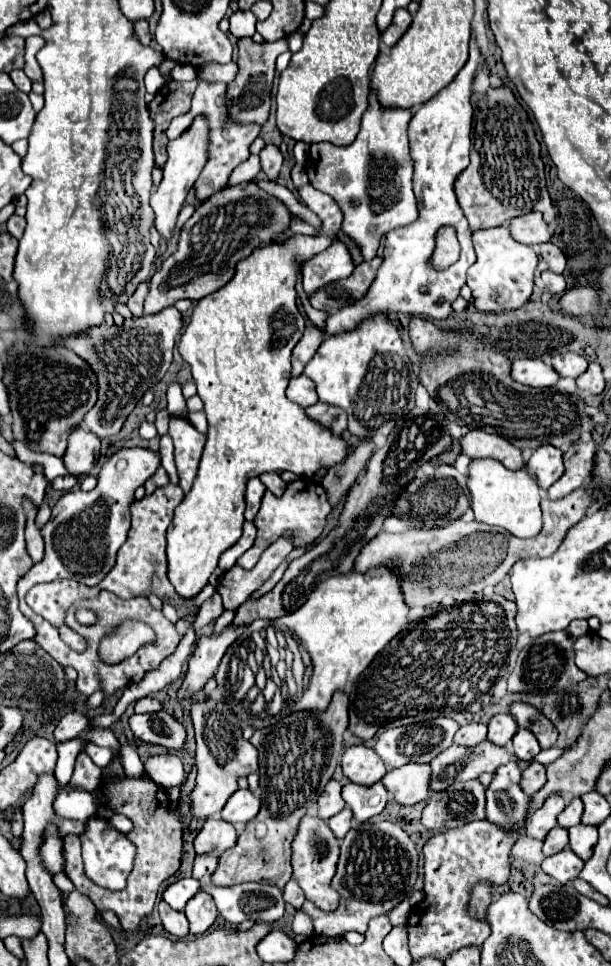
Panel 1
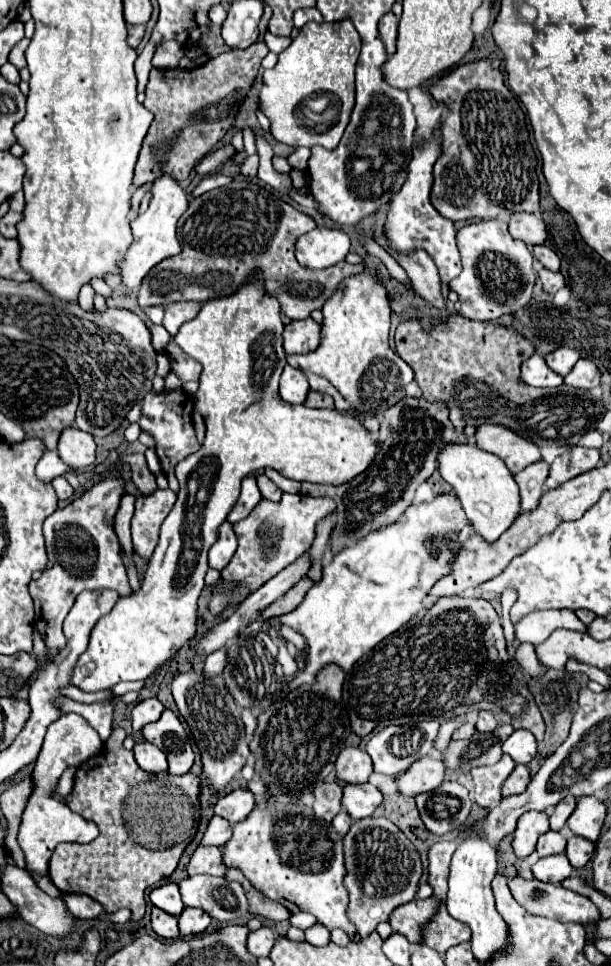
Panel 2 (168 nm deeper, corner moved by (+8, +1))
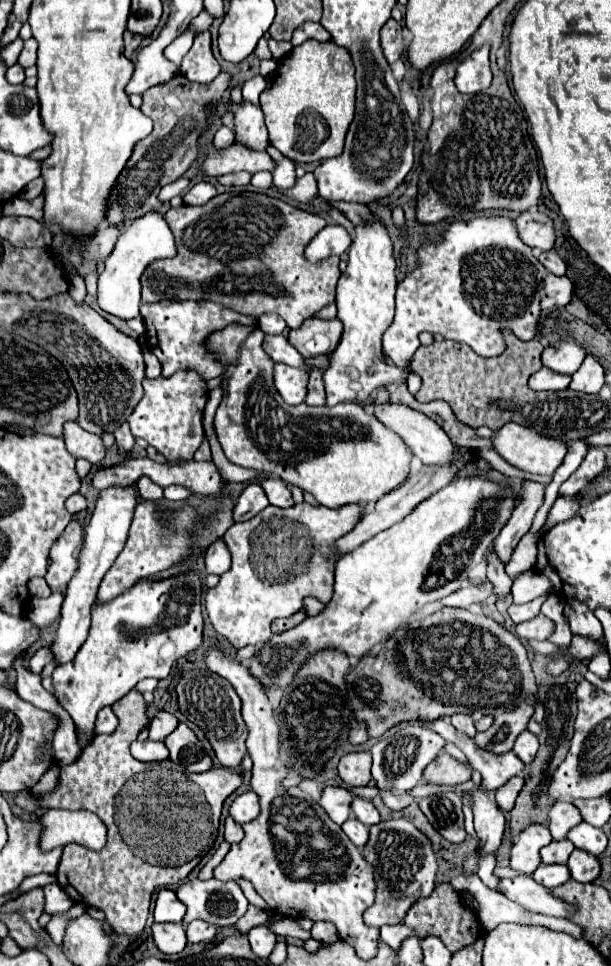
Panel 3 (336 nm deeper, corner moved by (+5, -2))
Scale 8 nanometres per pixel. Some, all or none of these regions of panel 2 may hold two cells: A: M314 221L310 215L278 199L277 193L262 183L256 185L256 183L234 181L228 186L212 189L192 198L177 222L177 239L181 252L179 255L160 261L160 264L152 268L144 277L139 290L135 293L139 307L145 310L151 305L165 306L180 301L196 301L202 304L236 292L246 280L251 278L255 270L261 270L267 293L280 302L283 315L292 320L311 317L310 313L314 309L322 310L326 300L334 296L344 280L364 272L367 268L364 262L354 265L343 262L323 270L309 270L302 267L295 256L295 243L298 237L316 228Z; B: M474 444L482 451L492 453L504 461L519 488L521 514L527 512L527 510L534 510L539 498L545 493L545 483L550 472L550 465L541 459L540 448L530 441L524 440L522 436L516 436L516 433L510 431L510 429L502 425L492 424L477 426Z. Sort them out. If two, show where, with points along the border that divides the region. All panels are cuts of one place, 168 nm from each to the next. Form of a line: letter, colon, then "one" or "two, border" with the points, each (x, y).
A: one
B: two, border (540, 457), (527, 465), (513, 476)

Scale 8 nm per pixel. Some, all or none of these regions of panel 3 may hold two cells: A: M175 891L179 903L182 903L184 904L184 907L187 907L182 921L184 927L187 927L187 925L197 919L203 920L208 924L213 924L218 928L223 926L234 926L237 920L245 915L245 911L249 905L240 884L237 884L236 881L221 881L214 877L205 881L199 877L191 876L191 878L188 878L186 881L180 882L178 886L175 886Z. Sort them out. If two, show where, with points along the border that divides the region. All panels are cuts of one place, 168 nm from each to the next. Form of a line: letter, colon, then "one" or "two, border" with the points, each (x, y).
A: one

